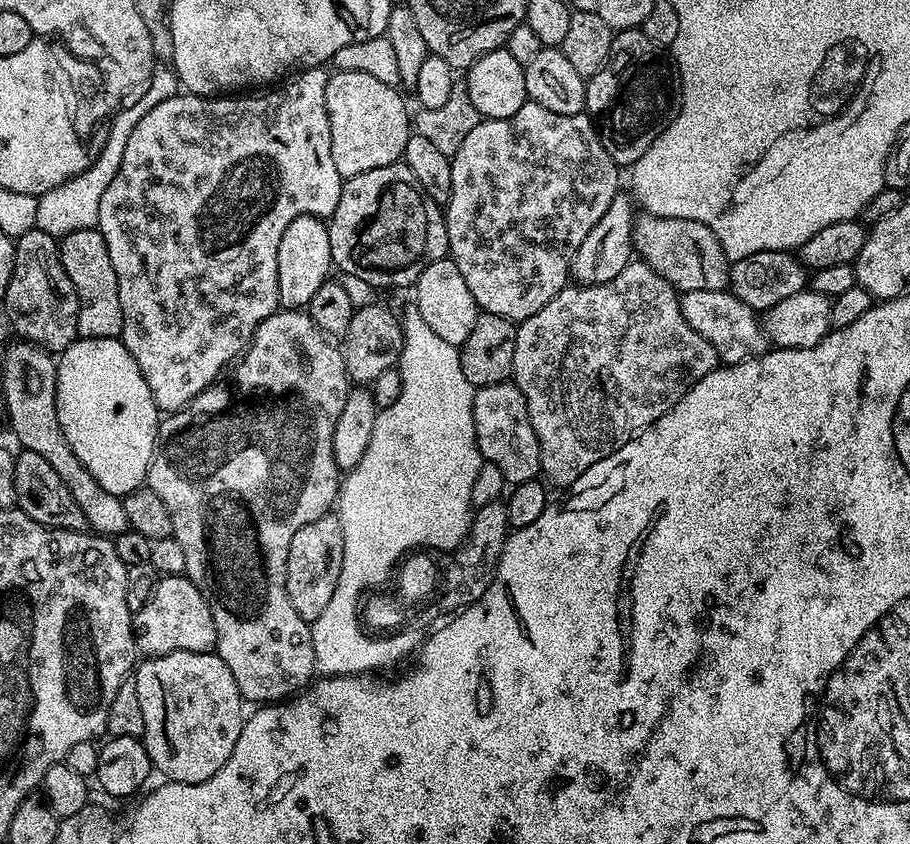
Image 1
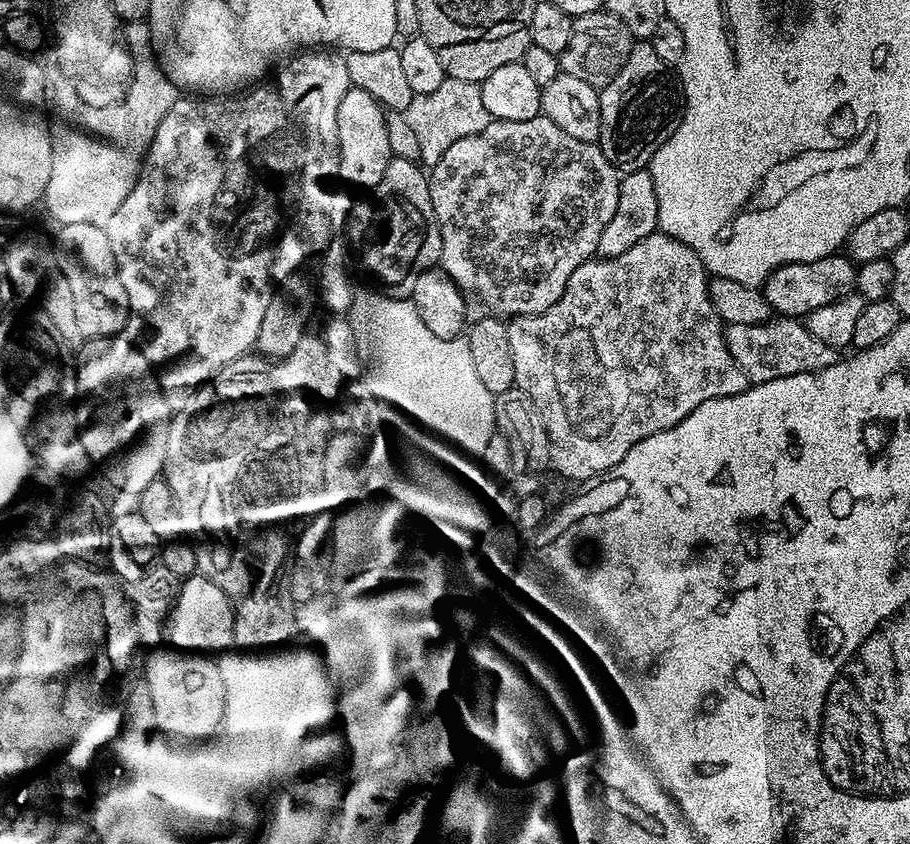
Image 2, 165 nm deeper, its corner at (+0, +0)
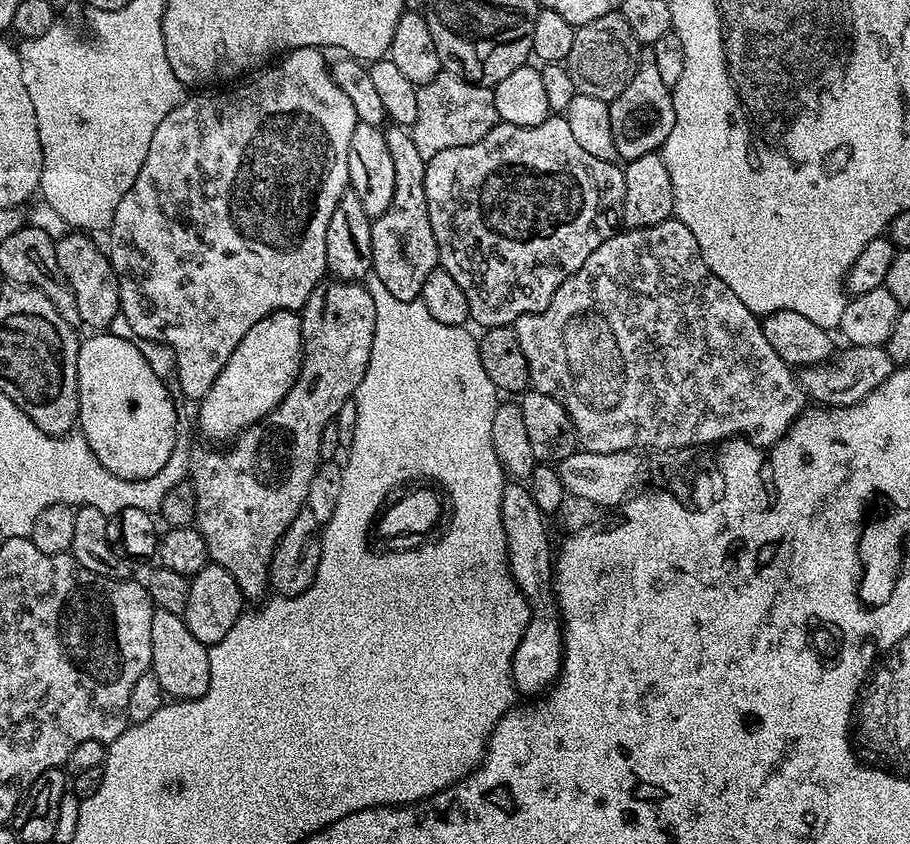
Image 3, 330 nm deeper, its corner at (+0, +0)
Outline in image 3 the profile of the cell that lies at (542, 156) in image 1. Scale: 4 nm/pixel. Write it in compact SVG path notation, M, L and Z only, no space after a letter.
M560 114L549 115L546 122L542 122L538 126L514 126L513 124L505 124L498 122L487 132L482 139L474 142L470 146L454 146L454 150L442 150L442 154L434 154L434 158L426 161L426 206L430 214L430 226L432 233L436 239L438 246L438 254L440 255L439 267L446 270L446 274L450 274L450 278L454 278L454 282L458 282L458 286L462 286L462 294L466 294L466 302L468 303L468 314L473 321L477 320L481 324L481 329L502 328L505 326L515 325L516 320L520 316L525 316L531 312L541 312L546 310L546 306L550 306L550 298L554 298L554 294L558 290L558 286L562 286L562 282L566 282L566 278L570 278L582 266L582 262L586 262L586 258L590 258L590 254L594 254L594 250L598 250L598 246L602 246L602 242L606 242L621 227L622 224L622 206L626 198L626 182L624 181L624 169L619 163L603 160L602 158L594 158L594 154L587 152L570 131L570 122Z

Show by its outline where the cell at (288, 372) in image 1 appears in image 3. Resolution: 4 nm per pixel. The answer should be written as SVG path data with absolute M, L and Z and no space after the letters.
M332 282L328 289L323 289L324 297L320 300L317 308L308 306L303 309L300 316L300 325L302 326L302 338L304 339L304 360L300 364L300 373L294 382L292 389L286 394L283 402L276 407L270 415L264 417L259 424L251 424L250 427L244 429L239 436L236 437L232 448L228 453L224 452L208 452L204 457L197 459L193 463L190 473L191 483L196 486L196 497L198 498L198 506L196 507L195 527L202 534L202 538L208 547L208 559L211 563L220 564L226 570L230 570L230 574L238 582L240 591L244 593L249 601L259 601L265 595L264 591L270 588L270 565L272 563L272 555L278 546L278 542L282 538L282 534L290 526L290 522L294 522L294 518L299 514L301 508L308 503L308 491L310 490L310 482L314 478L318 465L321 463L319 456L319 442L322 439L323 427L327 423L334 420L336 411L342 406L342 402L353 399L356 395L356 387L362 382L362 378L366 374L366 366L370 362L370 350L374 346L374 326L376 325L376 311L374 310L374 298L368 293L367 288L360 282Z

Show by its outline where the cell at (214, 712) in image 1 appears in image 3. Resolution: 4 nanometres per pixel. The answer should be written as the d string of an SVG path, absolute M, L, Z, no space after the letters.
M170 610L153 611L150 622L152 647L151 672L156 675L162 690L176 700L196 700L208 692L210 686L210 658L208 648L186 626L183 616L170 614Z

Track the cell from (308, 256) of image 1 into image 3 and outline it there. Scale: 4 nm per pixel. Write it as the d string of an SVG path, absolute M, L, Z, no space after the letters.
M278 310L274 314L266 314L266 318L262 318L262 322L254 322L254 326L250 326L250 330L246 330L246 338L242 338L242 342L238 342L234 354L230 354L226 366L222 366L218 378L214 378L214 386L210 386L204 399L199 401L201 434L209 436L212 440L232 442L251 424L259 424L284 401L286 394L292 389L298 378L300 364L303 360L302 326L300 316L295 311Z

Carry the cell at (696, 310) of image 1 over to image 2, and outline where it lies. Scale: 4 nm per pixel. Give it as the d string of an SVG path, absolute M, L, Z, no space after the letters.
M769 318L763 324L730 324L724 329L726 346L752 384L786 378L790 374L817 372L836 363L837 349L810 334L807 323L796 318Z

